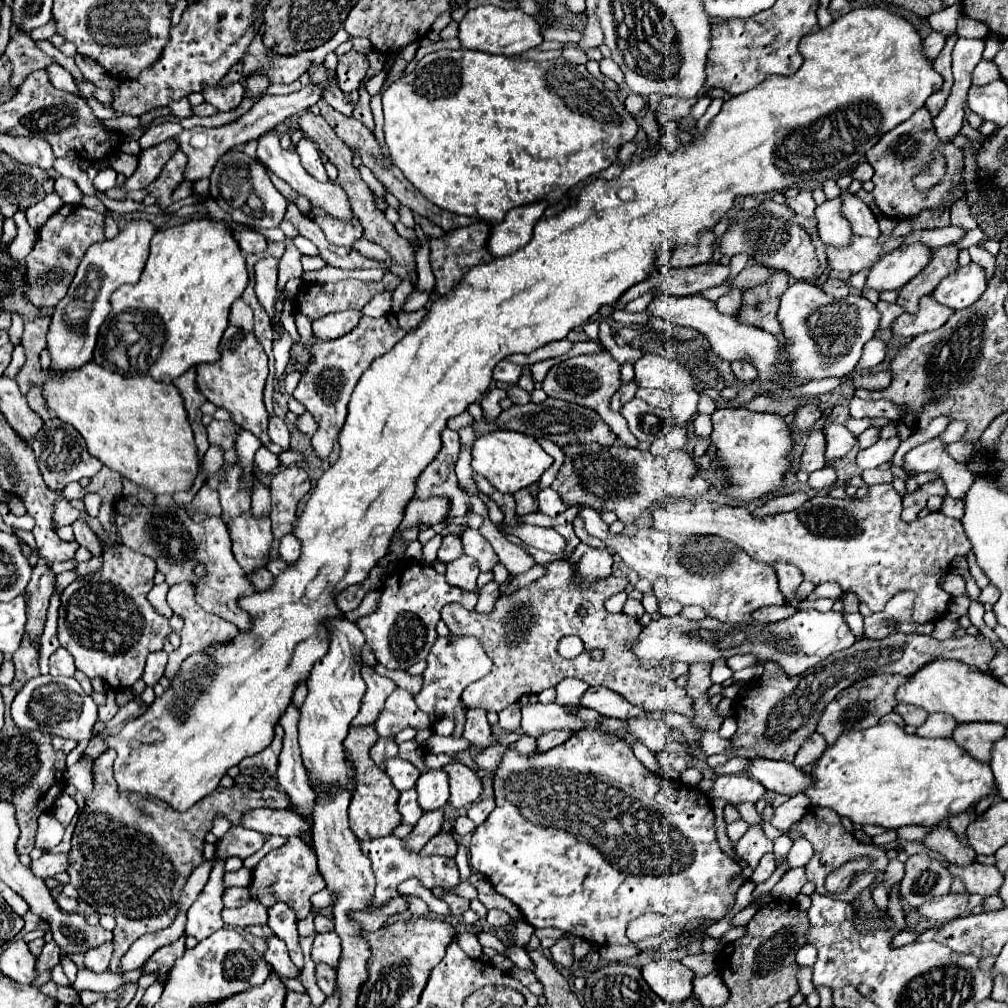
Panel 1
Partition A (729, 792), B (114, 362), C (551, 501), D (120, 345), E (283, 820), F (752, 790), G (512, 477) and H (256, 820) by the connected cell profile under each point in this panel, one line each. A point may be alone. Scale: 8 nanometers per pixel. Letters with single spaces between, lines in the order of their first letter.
A F
B D
C
E H
G

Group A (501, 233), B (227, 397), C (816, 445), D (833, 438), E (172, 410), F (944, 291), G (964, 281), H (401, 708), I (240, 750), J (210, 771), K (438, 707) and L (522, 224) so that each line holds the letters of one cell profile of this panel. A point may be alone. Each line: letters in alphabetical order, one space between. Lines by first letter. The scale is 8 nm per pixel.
A L
B
C
D
E
F G
H
I J
K

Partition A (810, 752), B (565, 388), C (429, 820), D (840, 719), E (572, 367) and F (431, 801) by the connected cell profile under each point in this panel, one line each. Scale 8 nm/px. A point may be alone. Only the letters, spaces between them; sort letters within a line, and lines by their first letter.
A
B E
C
D
F

